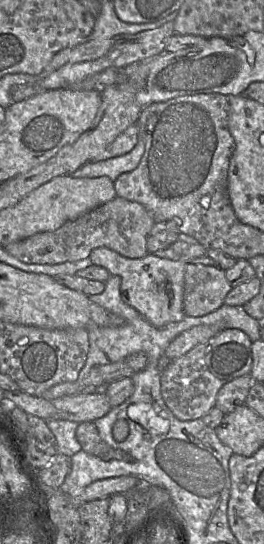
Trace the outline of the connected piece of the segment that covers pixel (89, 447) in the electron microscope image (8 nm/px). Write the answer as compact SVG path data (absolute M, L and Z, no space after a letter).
M81 422L76 429L76 438L82 449L104 461L128 460L131 456L120 449L111 448L99 435L93 422Z

